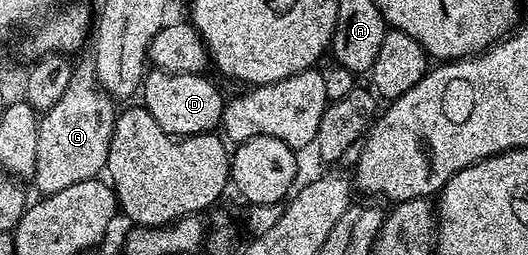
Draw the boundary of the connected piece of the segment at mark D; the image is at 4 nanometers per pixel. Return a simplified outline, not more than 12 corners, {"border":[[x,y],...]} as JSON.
{"border":[[150,68],[143,107],[172,137],[212,133],[226,98],[200,73]]}

